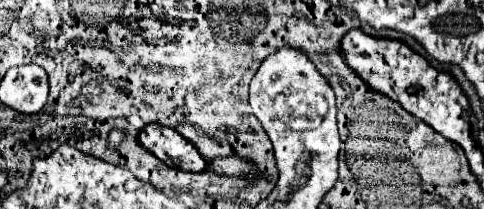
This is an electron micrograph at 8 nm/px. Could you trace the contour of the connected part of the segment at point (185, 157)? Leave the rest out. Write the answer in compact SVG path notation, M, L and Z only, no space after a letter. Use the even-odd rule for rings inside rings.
M149 123L139 131L139 145L153 153L157 159L169 167L179 167L183 171L203 171L207 161L183 139L177 131L159 127L159 123Z

